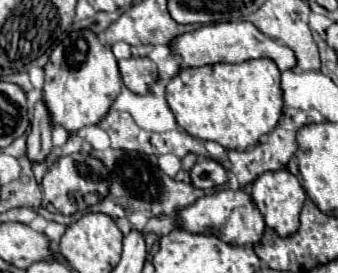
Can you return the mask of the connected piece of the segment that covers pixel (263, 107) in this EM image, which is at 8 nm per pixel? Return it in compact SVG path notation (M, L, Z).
M272 59L182 69L166 85L166 101L178 125L192 137L210 139L226 149L244 151L256 145L260 135L270 133L282 115L280 71Z

